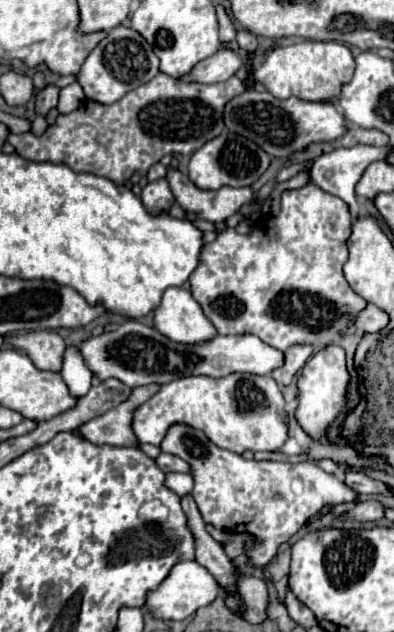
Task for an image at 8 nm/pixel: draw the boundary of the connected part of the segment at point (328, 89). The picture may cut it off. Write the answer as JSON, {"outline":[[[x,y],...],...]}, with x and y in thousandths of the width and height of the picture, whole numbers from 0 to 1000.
{"outline":[[[764,66],[744,73],[708,73],[683,82],[673,98],[647,111],[652,130],[662,130],[678,146],[703,155],[739,155],[754,152],[764,158],[830,158],[860,152],[860,142],[876,130],[891,127],[901,111],[896,85],[876,70],[860,66]]]}

